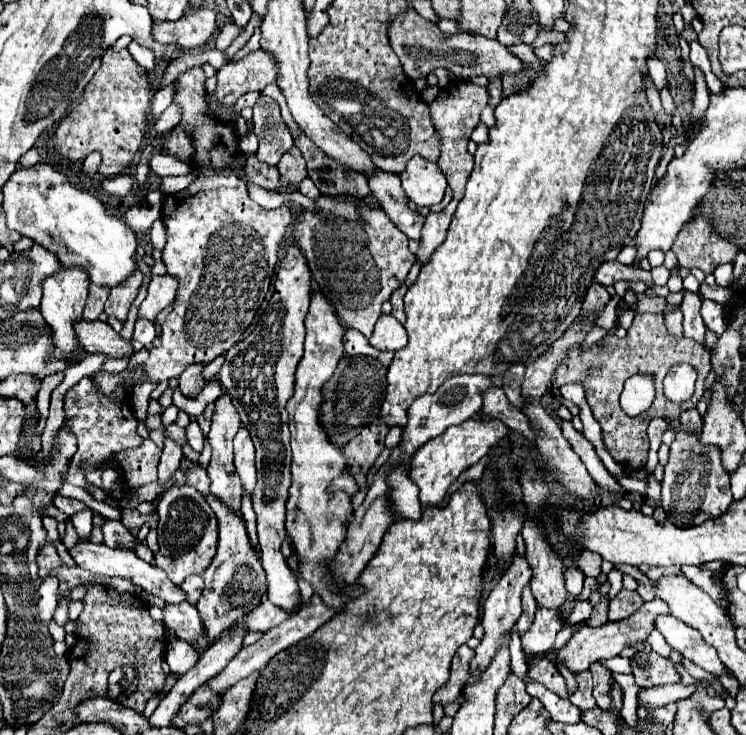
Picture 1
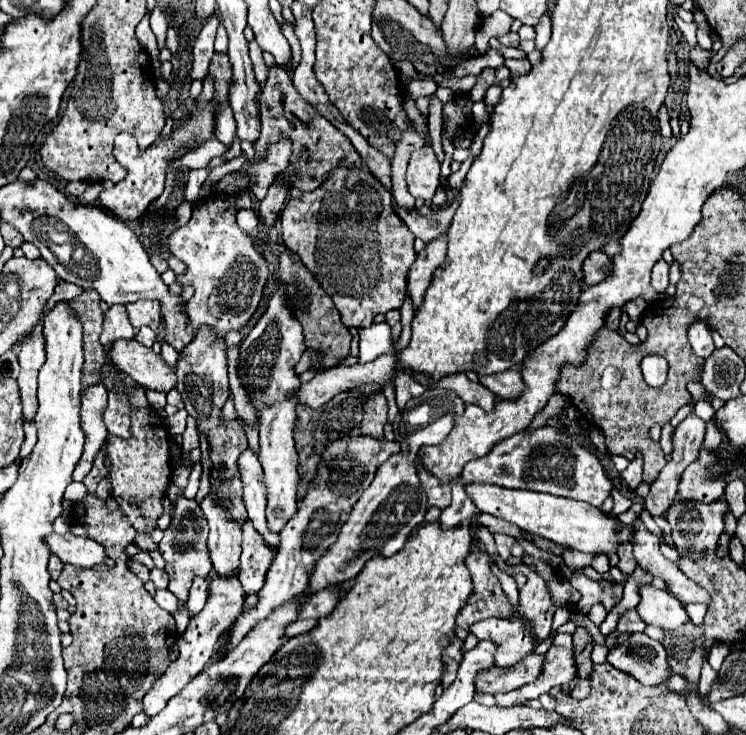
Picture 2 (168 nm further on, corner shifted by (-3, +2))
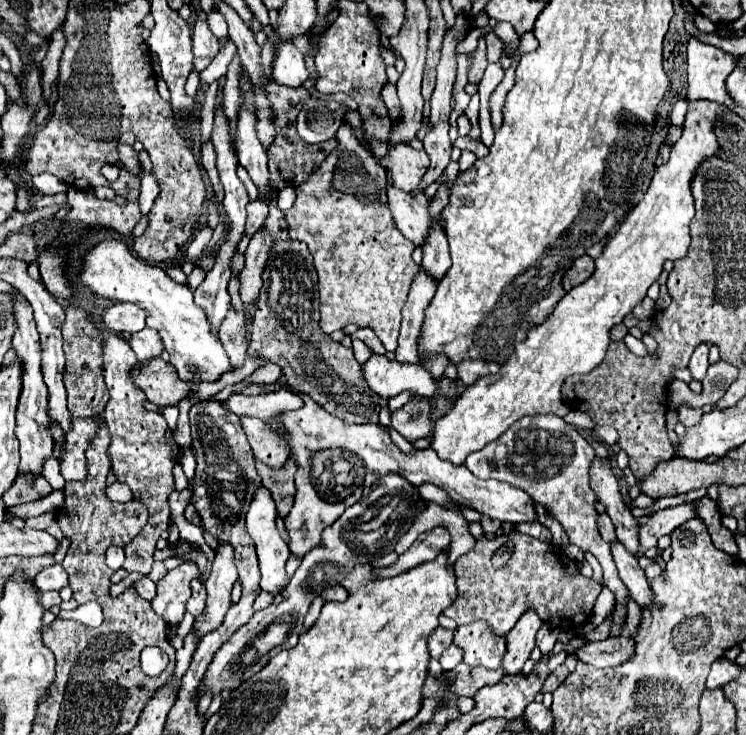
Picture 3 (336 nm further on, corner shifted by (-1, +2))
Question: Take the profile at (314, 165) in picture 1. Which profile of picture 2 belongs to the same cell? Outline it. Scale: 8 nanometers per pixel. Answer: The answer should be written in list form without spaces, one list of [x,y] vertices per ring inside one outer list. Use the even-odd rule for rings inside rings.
[[[268,66],[266,84],[260,92],[260,110],[262,110],[262,134],[254,146],[254,158],[248,160],[248,168],[254,162],[266,158],[268,146],[272,142],[278,142],[280,134],[286,134],[288,140],[292,142],[292,156],[288,164],[296,168],[296,174],[288,176],[286,172],[280,172],[278,178],[282,178],[288,186],[298,188],[302,192],[320,186],[326,180],[326,174],[336,166],[362,166],[362,160],[358,158],[358,152],[354,150],[350,140],[298,94],[298,90],[292,84],[292,78],[280,66]]]

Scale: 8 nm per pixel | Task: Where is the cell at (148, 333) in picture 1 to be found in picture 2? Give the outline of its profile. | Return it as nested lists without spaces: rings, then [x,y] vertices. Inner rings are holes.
[[[144,326],[144,328],[138,330],[138,334],[136,334],[134,340],[138,340],[138,342],[140,342],[142,346],[146,346],[146,348],[152,348],[152,344],[156,342],[156,334],[152,332],[152,328]]]

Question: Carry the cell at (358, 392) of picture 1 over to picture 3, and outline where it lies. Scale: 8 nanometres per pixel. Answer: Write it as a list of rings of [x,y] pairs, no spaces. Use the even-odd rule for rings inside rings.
[[[288,456],[288,460],[284,462],[284,466],[280,470],[264,466],[264,462],[254,460],[256,462],[256,470],[262,478],[262,484],[270,490],[274,502],[276,502],[276,510],[278,516],[286,516],[294,504],[294,494],[296,494],[296,486],[294,486],[294,474],[296,474],[296,460],[292,456]]]

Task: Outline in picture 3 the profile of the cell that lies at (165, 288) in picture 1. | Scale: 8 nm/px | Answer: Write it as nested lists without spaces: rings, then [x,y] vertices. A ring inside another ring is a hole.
[[[120,302],[106,310],[106,314],[102,316],[102,328],[118,334],[120,332],[134,334],[146,326],[146,316],[148,316],[148,310],[142,310],[140,306],[130,302]]]

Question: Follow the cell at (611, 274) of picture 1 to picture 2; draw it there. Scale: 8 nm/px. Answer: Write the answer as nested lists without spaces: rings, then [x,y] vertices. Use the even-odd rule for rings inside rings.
[[[594,252],[590,254],[584,264],[582,264],[582,272],[584,272],[584,284],[586,286],[592,286],[592,284],[598,284],[602,280],[602,276],[606,278],[610,270],[610,258],[602,252]]]

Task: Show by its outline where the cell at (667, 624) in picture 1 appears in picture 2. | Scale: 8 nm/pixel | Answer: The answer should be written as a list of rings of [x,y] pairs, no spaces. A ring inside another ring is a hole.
[[[642,584],[638,592],[640,592],[640,602],[636,610],[646,624],[664,630],[674,630],[690,620],[684,606],[666,590],[658,590],[652,584]]]

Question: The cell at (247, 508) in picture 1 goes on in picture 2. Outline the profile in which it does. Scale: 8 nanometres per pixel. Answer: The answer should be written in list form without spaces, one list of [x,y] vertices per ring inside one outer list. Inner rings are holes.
[[[246,522],[244,526],[244,540],[242,540],[242,556],[240,556],[240,584],[244,592],[258,592],[262,588],[266,570],[274,560],[272,550],[264,550],[262,536]]]

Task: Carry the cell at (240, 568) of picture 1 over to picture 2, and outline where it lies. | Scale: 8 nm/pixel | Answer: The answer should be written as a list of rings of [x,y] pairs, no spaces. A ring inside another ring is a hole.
[[[212,574],[212,580],[210,580],[210,596],[208,596],[208,602],[206,602],[204,610],[200,614],[196,614],[196,616],[190,618],[190,624],[188,624],[186,632],[178,638],[180,656],[176,658],[176,662],[172,662],[168,666],[168,670],[154,682],[154,686],[146,694],[144,714],[148,718],[152,718],[160,710],[164,710],[164,706],[168,704],[168,700],[172,696],[176,696],[190,680],[194,680],[198,676],[198,672],[210,662],[210,656],[214,654],[216,644],[218,644],[222,632],[226,632],[232,626],[232,622],[238,618],[238,614],[242,614],[244,600],[246,600],[246,592],[242,590],[238,578],[218,578],[216,574]]]

